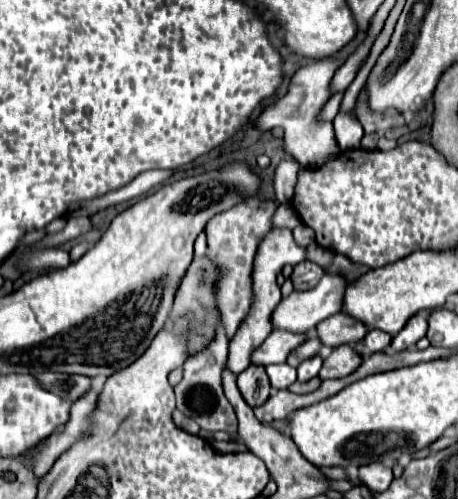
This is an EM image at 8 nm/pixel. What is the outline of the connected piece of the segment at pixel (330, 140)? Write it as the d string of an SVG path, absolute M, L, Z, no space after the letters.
M320 60L310 66L300 68L290 82L288 94L280 98L274 106L266 108L262 116L258 118L260 130L272 130L276 126L282 126L284 130L284 148L290 156L300 160L304 168L320 168L326 162L338 158L340 148L336 144L336 136L330 122L316 122L316 114L324 106L324 102L330 98L330 80L340 64L336 60Z

